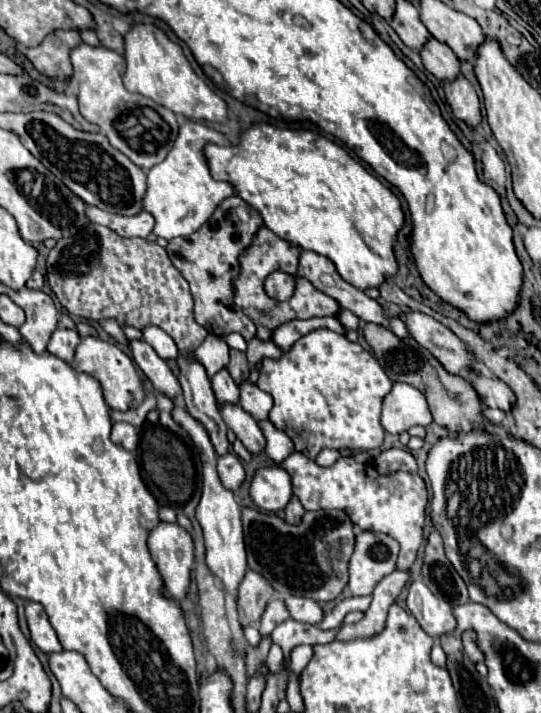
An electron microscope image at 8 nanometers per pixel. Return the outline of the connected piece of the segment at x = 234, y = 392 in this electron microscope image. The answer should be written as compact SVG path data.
M220 370L214 378L212 378L212 390L216 394L216 400L220 406L226 404L238 404L238 386L234 384L234 380L230 378L228 370Z

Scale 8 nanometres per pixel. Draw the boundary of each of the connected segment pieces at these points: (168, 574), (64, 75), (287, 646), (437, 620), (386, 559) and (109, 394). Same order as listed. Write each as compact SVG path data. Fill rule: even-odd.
M160 522L148 536L148 548L164 578L166 596L174 600L184 598L194 562L194 542L190 532L176 522Z
M56 30L48 34L40 46L28 48L26 58L34 64L34 68L48 76L58 80L70 80L72 78L72 64L70 64L70 52L82 42L80 32L76 30Z
M294 618L284 620L282 624L278 624L278 628L274 628L272 632L272 642L278 644L284 652L284 656L288 658L294 646L298 644L328 644L336 638L338 628L336 630L320 630L318 626L306 624L306 622L296 622Z
M420 580L412 582L408 600L406 600L408 610L414 614L422 630L434 638L440 638L444 634L454 634L456 632L456 620L452 616L452 606L446 604L444 600L438 600L426 584Z
M358 532L356 550L350 558L348 588L354 596L372 594L374 586L396 570L400 544L382 532Z
M82 338L80 346L76 348L74 362L70 366L76 372L86 372L100 380L102 390L104 390L104 402L108 404L110 410L126 412L130 408L140 406L144 400L144 390L142 390L142 382L136 372L136 366L134 366L132 358L126 352L122 352L116 344L110 344L110 342L104 342L98 338Z

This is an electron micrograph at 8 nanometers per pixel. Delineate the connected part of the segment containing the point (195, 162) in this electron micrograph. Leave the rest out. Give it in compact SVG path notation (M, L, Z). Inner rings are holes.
M184 122L180 126L178 140L166 160L148 170L148 188L142 198L142 208L150 212L156 220L154 234L166 240L176 236L186 236L196 232L218 208L222 200L234 194L234 186L230 182L220 182L210 176L210 168L206 164L204 148L206 144L232 144L224 134L214 128L198 122Z

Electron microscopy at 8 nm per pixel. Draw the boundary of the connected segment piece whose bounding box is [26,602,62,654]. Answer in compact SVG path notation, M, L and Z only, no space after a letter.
M26 602L26 620L28 620L28 628L30 628L30 636L32 642L46 654L50 652L60 652L62 646L58 642L58 636L42 608L42 604L38 602Z

